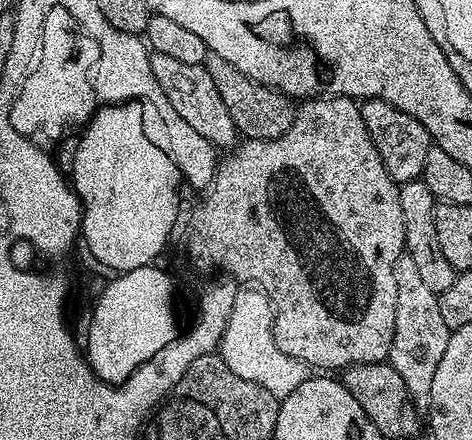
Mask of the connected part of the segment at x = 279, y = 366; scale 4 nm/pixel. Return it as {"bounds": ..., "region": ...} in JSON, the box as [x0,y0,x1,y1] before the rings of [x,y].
{"bounds":[225,287,307,393],"region":[[[256,287],[242,289],[245,290],[238,297],[232,298],[233,310],[230,317],[233,322],[229,325],[229,334],[225,341],[225,356],[242,377],[265,382],[273,392],[288,393],[289,389],[299,387],[299,383],[305,381],[307,366],[299,359],[284,353],[277,338],[273,336],[273,310],[268,297]]]}

